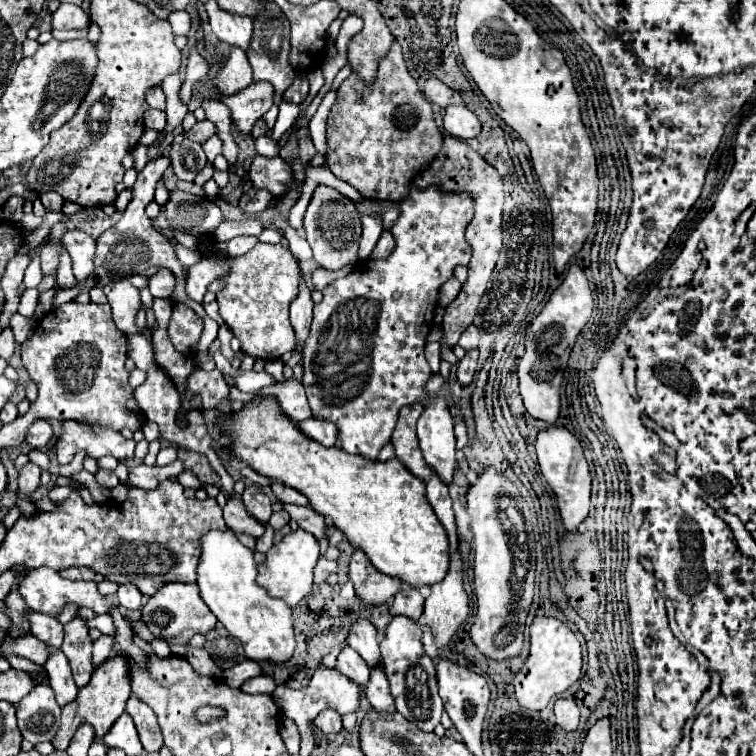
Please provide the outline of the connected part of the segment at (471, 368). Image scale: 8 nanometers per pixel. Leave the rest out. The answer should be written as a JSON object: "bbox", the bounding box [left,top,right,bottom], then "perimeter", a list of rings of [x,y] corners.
{"bbox":[456,351,479,385],"perimeter":[[[468,351],[466,353],[466,357],[460,361],[460,365],[458,365],[458,371],[456,371],[456,375],[458,375],[458,383],[460,385],[470,385],[472,383],[472,377],[474,377],[474,373],[477,371],[478,366],[478,358],[479,351]]]}

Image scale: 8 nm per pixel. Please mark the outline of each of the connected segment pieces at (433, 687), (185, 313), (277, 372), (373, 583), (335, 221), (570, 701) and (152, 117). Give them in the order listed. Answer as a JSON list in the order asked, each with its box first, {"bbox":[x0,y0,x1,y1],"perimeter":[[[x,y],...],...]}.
[{"bbox":[380,617,444,733],"perimeter":[[[394,617],[386,629],[386,639],[380,643],[380,651],[382,651],[382,667],[390,681],[390,693],[394,695],[396,711],[402,713],[420,731],[430,733],[440,723],[444,703],[438,695],[434,661],[424,653],[420,637],[422,631],[416,621],[410,621],[408,617]]]},{"bbox":[168,303,202,355],"perimeter":[[[174,303],[172,319],[168,325],[168,337],[174,349],[184,355],[196,351],[200,335],[202,335],[202,319],[184,303]]]},{"bbox":[264,359,284,383],"perimeter":[[[270,359],[270,361],[266,361],[266,365],[264,365],[264,371],[266,371],[266,373],[270,373],[270,375],[274,375],[276,383],[284,383],[282,369],[284,369],[284,365],[282,365],[282,361],[280,361],[280,359]]]},{"bbox":[350,549,400,605],"perimeter":[[[356,549],[350,559],[350,579],[356,593],[368,605],[382,605],[388,597],[396,595],[400,589],[400,579],[380,573],[364,551]]]},{"bbox":[304,187,360,271],"perimeter":[[[316,187],[314,197],[308,205],[308,211],[304,215],[304,229],[306,229],[306,241],[312,247],[314,261],[328,269],[336,271],[346,265],[358,263],[358,243],[360,243],[360,217],[356,213],[354,203],[340,195],[336,189],[330,187]]]},{"bbox":[554,697,580,731],"perimeter":[[[560,697],[554,703],[554,715],[556,715],[556,723],[560,729],[576,731],[578,721],[580,721],[580,709],[578,709],[574,697]]]},{"bbox":[146,109,166,133],"perimeter":[[[148,109],[148,111],[146,111],[146,127],[162,133],[164,127],[166,127],[166,115],[164,115],[164,111]]]}]

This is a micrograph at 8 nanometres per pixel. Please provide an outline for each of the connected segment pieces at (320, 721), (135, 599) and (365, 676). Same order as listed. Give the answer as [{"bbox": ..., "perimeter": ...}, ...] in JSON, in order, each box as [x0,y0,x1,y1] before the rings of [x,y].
[{"bbox":[314,709,342,735],"perimeter":[[[324,709],[324,711],[316,717],[314,725],[316,725],[322,733],[326,733],[326,735],[340,733],[340,731],[342,731],[342,717],[340,717],[336,711]]]},{"bbox":[118,583,142,609],"perimeter":[[[130,583],[118,587],[118,601],[126,609],[140,609],[142,607],[142,595],[138,593],[136,587],[130,587]]]},{"bbox":[336,645,370,687],"perimeter":[[[350,645],[344,647],[344,651],[338,655],[336,669],[340,673],[344,673],[350,681],[354,681],[356,685],[362,685],[362,687],[366,687],[366,681],[370,679],[370,667],[366,667],[366,663],[362,663],[362,657]]]}]

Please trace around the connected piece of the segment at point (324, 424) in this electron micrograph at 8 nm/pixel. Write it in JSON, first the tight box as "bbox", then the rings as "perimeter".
{"bbox":[296,417,338,447],"perimeter":[[[310,417],[310,419],[306,419],[306,421],[298,421],[296,427],[300,427],[300,431],[302,431],[308,439],[312,439],[312,441],[324,445],[324,447],[334,447],[334,445],[336,445],[338,429],[336,429],[336,425],[330,423],[330,421],[322,421],[322,419]]]}

